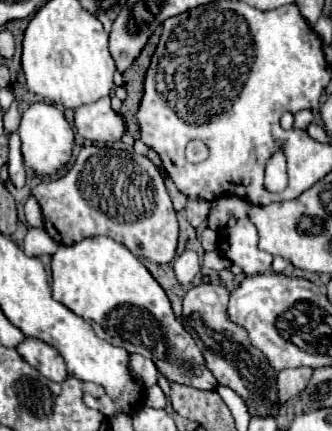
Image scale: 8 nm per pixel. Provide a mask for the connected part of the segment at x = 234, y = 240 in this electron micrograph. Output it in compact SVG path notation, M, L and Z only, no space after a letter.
M248 215L238 219L234 227L222 229L222 237L224 237L224 243L220 243L222 245L220 249L224 251L224 255L234 265L240 265L246 275L258 275L258 273L264 273L264 271L268 271L272 267L272 255L258 249L258 231L256 231L256 227L254 227L254 223L252 223L252 219Z

